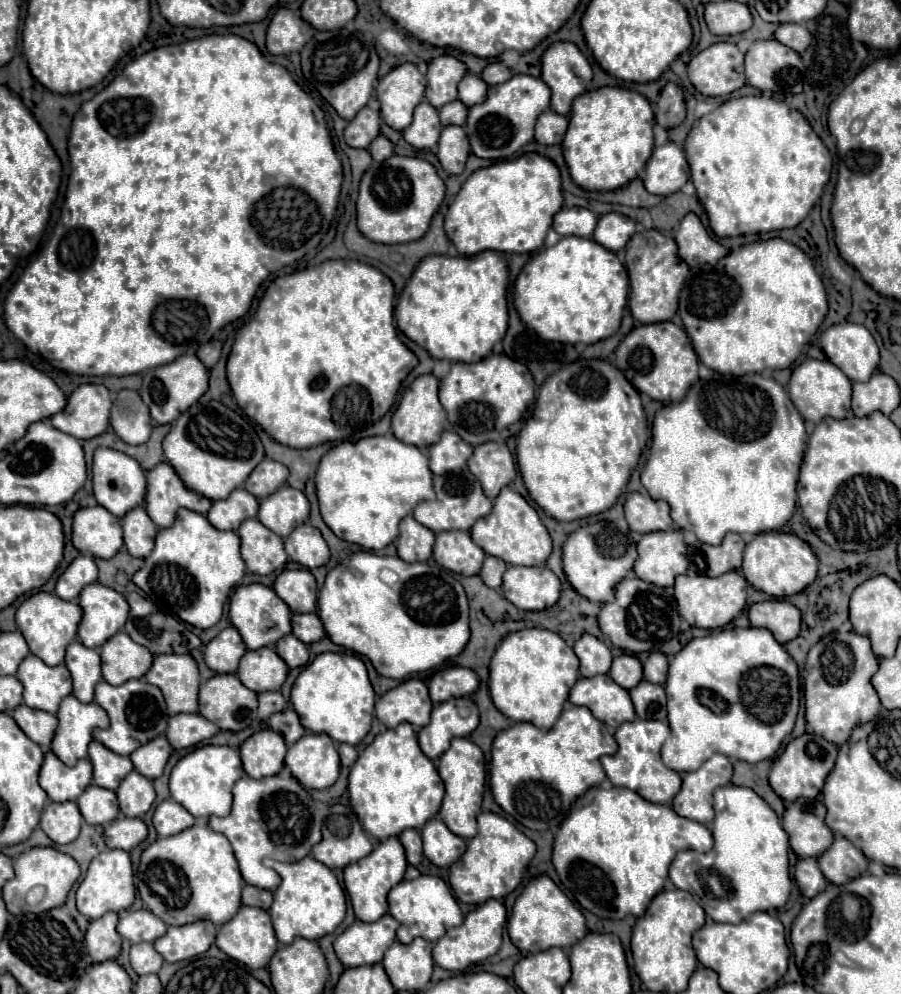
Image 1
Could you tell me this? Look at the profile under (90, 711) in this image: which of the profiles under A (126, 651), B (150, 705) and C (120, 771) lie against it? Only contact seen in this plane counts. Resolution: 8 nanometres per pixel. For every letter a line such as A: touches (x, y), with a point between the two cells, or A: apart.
A: apart
B: touches (106, 714)
C: touches (87, 747)

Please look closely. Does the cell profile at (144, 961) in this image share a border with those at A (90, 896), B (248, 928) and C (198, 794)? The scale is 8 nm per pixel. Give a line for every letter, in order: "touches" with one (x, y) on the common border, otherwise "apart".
A: apart
B: apart
C: apart

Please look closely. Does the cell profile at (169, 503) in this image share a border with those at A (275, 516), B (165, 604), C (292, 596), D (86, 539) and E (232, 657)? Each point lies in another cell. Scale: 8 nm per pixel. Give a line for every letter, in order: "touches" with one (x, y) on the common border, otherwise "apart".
A: apart
B: touches (175, 515)
C: apart
D: apart
E: apart

